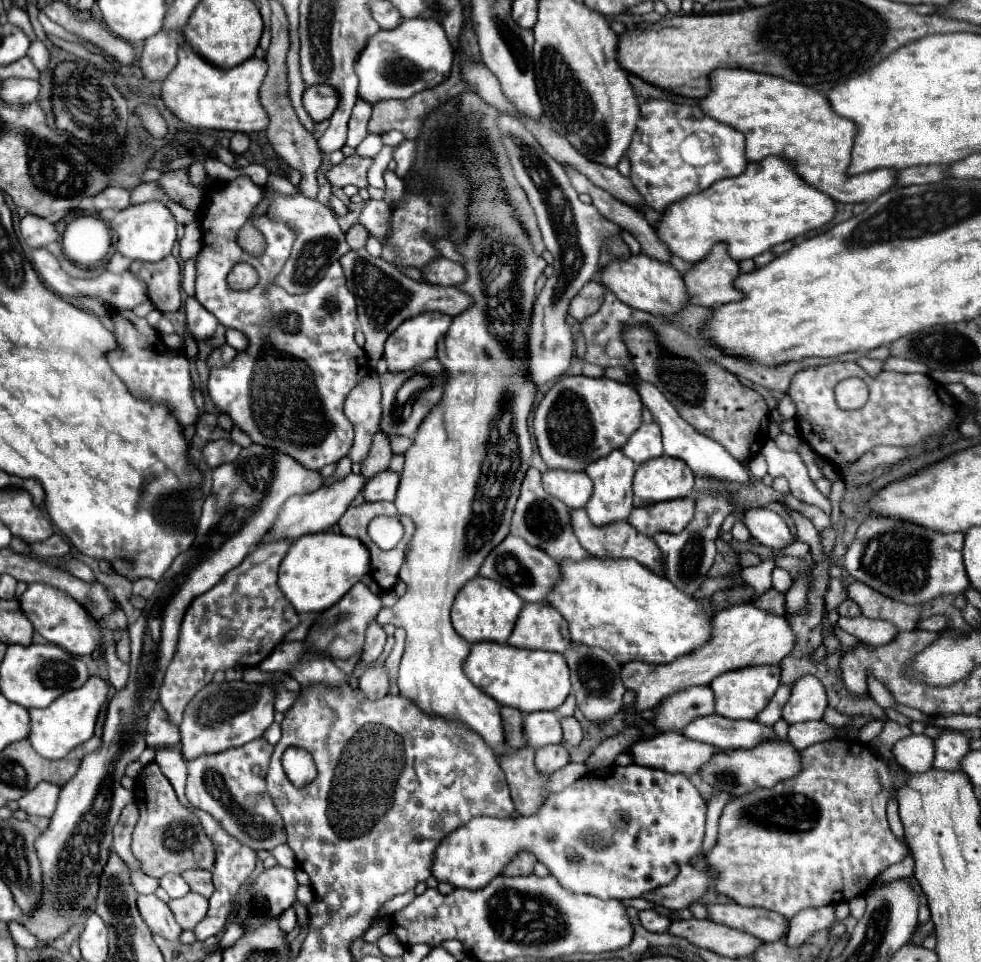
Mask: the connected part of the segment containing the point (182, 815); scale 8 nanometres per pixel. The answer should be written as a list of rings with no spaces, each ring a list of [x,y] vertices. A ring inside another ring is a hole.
[[[155,762],[143,766],[141,770],[135,788],[135,804],[139,806],[141,816],[133,830],[131,852],[141,862],[141,870],[153,878],[161,878],[163,874],[169,872],[183,874],[191,892],[209,898],[213,892],[209,870],[215,864],[215,848],[211,848],[211,840],[207,840],[207,834],[203,832],[203,826],[199,824],[195,812],[179,804],[177,794],[171,788],[171,782],[161,774]],[[191,868],[201,868],[201,870],[191,870]]]

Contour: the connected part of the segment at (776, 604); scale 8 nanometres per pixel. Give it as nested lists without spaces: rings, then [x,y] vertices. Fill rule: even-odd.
[[[775,588],[767,590],[757,602],[755,602],[757,608],[761,610],[767,610],[767,612],[773,612],[773,614],[785,614],[785,596],[781,592],[777,592]]]

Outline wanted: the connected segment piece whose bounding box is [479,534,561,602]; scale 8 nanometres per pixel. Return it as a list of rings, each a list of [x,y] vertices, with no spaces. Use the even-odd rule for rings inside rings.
[[[511,534],[499,546],[495,546],[491,550],[491,554],[485,558],[479,574],[505,584],[507,588],[517,592],[521,596],[521,600],[525,600],[525,602],[545,602],[553,584],[561,578],[559,564],[555,560],[551,560],[551,556],[547,556],[543,550],[533,548],[525,540],[511,536]]]

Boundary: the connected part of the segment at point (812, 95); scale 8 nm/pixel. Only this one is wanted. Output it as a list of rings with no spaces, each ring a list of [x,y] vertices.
[[[741,68],[715,70],[709,78],[713,84],[711,92],[699,102],[699,106],[707,116],[745,134],[745,158],[749,162],[759,162],[771,154],[781,156],[793,162],[793,170],[809,186],[843,204],[869,202],[891,190],[895,184],[897,172],[887,168],[857,176],[845,174],[851,162],[855,124],[837,116],[821,92],[803,84]]]

